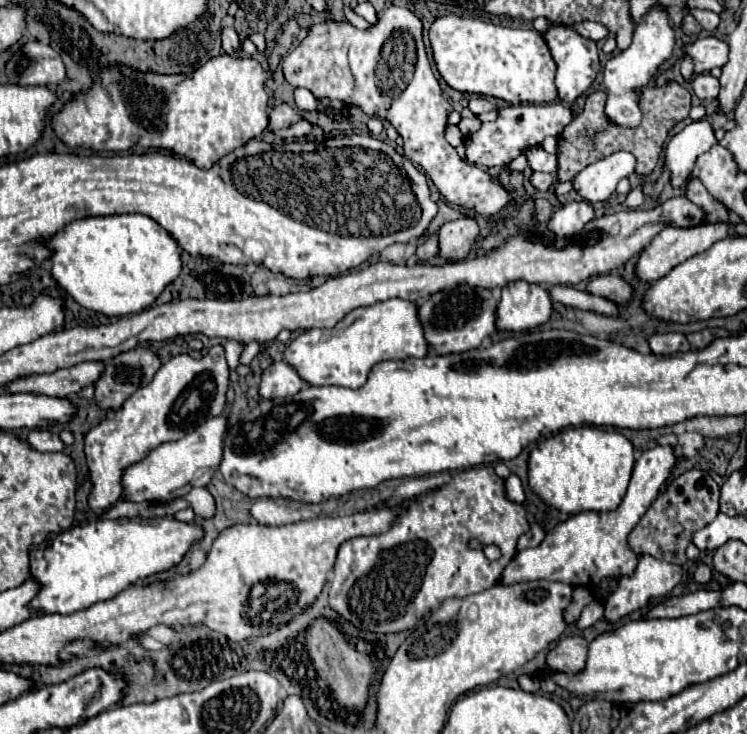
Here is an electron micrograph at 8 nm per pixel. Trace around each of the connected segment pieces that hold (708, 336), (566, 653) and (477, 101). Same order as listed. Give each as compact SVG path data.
M705 329L705 331L699 331L699 333L689 333L687 339L693 345L693 349L705 349L707 345L711 345L715 341L715 335L709 329Z
M563 637L549 653L547 665L555 671L581 671L585 665L587 641L583 637Z
M473 97L473 99L469 101L469 109L471 109L475 115L481 115L481 113L485 113L485 111L491 111L493 104L485 99L485 97Z

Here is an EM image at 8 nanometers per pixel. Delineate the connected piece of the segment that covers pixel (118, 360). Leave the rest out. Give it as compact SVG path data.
M135 347L113 357L105 365L101 379L95 383L97 407L103 411L121 409L139 387L151 383L159 367L159 357L145 347Z

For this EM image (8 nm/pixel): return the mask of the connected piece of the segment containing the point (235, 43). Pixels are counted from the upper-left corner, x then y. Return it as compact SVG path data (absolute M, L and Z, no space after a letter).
M227 27L223 29L221 33L221 39L223 39L223 49L227 55L235 55L239 49L241 49L241 41L239 41L239 35L233 27Z

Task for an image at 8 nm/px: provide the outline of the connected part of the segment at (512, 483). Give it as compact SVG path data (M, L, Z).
M509 475L505 479L505 497L513 503L523 503L525 493L523 493L523 487L521 487L521 481L517 475Z

